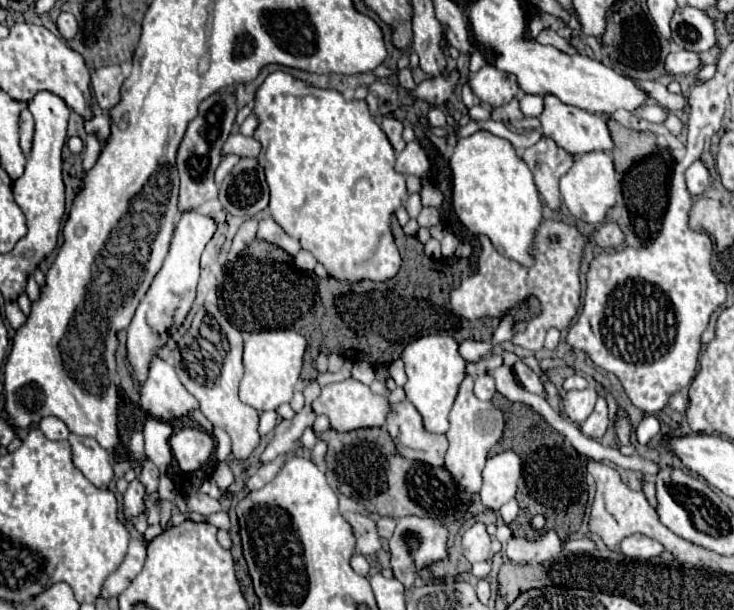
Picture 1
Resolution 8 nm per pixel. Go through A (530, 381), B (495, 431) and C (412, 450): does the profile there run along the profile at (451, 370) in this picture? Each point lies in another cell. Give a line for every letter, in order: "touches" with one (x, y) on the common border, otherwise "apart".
A: apart
B: touches (452, 405)
C: touches (422, 419)

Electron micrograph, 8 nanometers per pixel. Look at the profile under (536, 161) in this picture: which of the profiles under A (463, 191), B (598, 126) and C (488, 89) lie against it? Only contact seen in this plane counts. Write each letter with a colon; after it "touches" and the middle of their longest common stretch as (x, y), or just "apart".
A: touches (533, 177)
B: touches (559, 145)
C: apart

